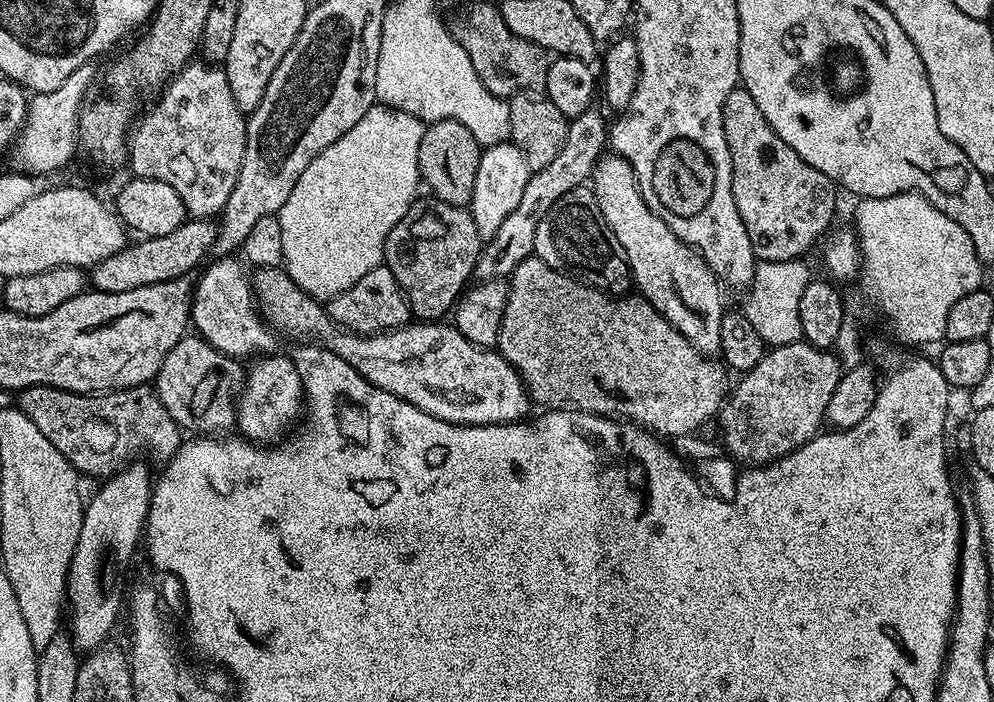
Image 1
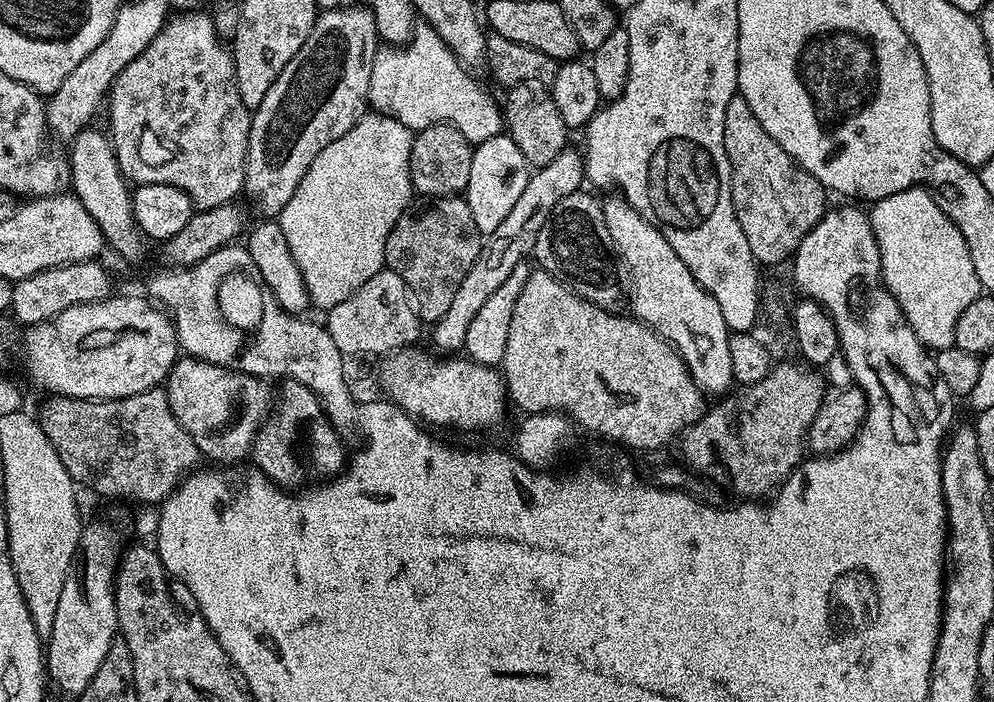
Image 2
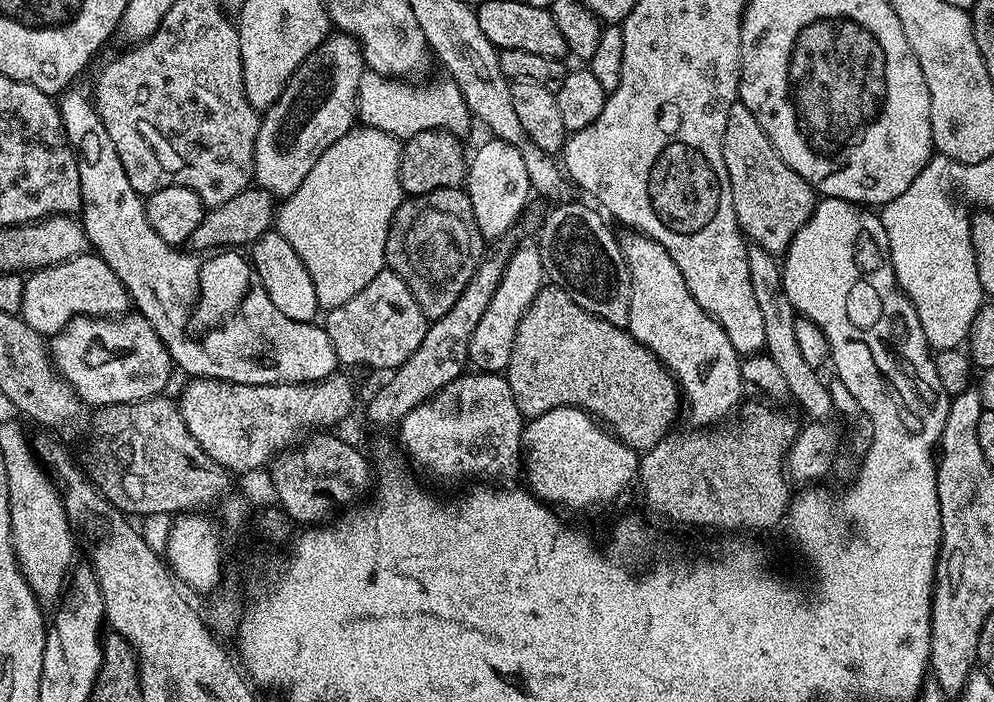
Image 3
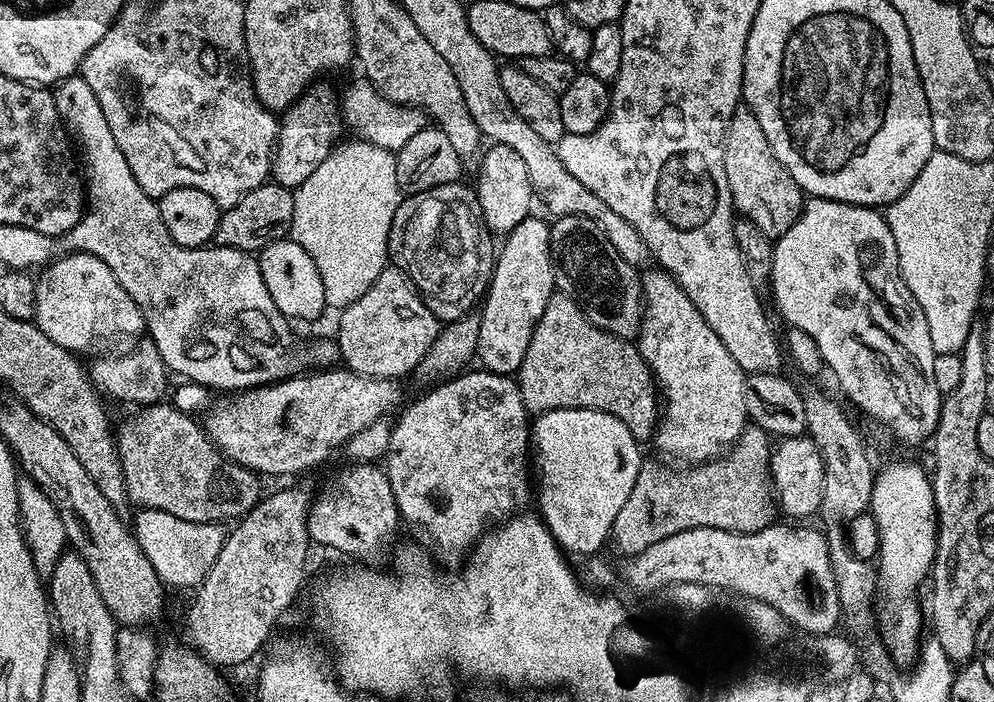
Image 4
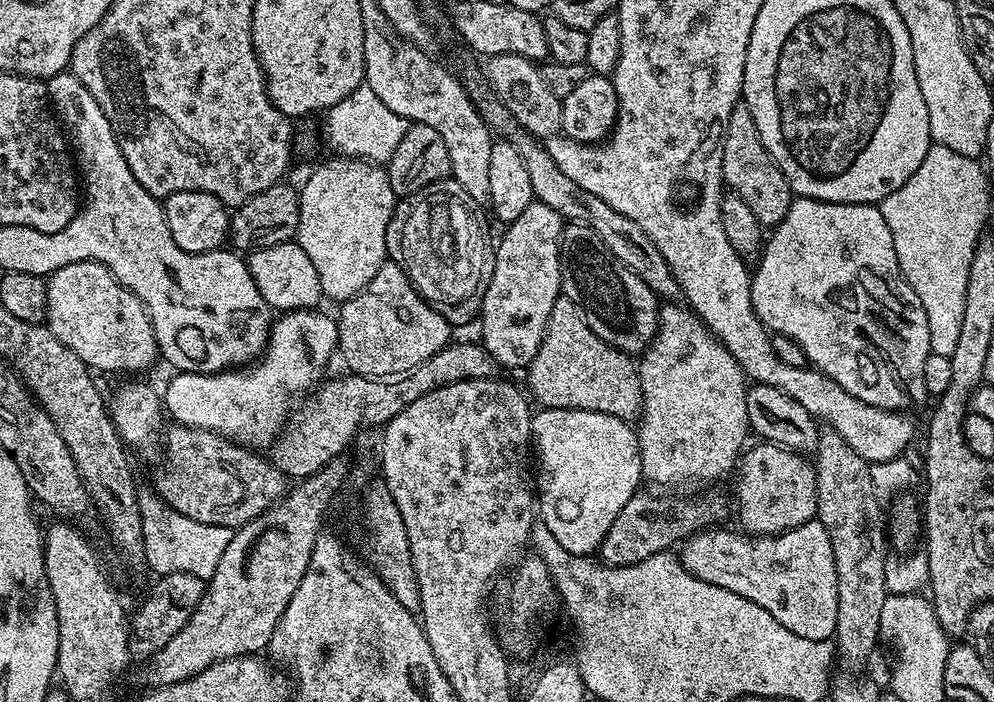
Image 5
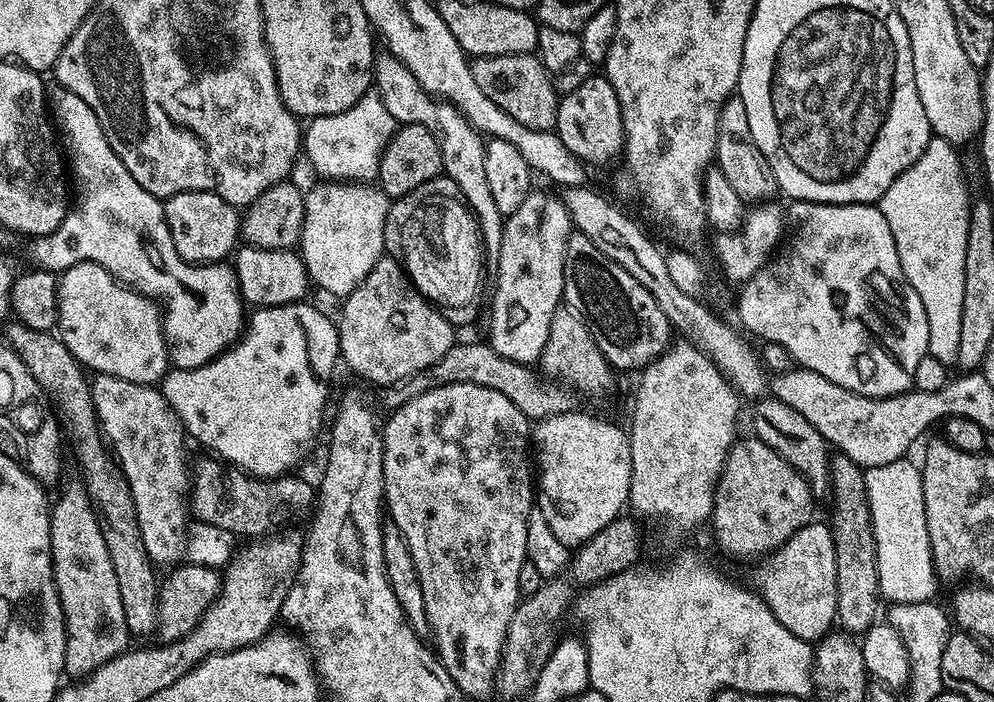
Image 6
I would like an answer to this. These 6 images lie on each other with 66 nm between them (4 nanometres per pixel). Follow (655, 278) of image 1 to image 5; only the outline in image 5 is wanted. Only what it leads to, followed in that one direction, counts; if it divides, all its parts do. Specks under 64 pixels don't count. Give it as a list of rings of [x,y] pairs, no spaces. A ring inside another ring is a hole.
[[[668,302],[660,308],[660,324],[656,327],[656,338],[652,342],[652,347],[645,350],[639,357],[638,371],[640,373],[640,389],[644,399],[643,409],[638,417],[638,431],[636,433],[638,446],[641,450],[641,470],[645,481],[653,480],[656,484],[661,484],[664,488],[684,488],[687,484],[708,484],[711,480],[716,480],[719,476],[724,476],[733,471],[742,449],[745,447],[744,439],[750,436],[748,427],[748,415],[746,414],[746,377],[743,370],[734,362],[734,358],[723,348],[720,341],[705,328],[700,319],[695,316],[687,307],[679,303]]]

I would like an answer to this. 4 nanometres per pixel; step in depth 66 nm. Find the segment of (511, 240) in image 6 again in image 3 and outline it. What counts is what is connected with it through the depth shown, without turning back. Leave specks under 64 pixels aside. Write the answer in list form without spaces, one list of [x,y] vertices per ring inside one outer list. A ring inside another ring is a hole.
[[[517,247],[506,266],[498,290],[494,290],[494,298],[490,298],[490,306],[486,306],[486,314],[482,314],[482,322],[478,322],[478,327],[474,329],[470,338],[468,362],[476,372],[500,374],[507,369],[518,334],[518,324],[522,322],[530,302],[534,302],[534,298],[545,284],[546,277],[539,247]]]

